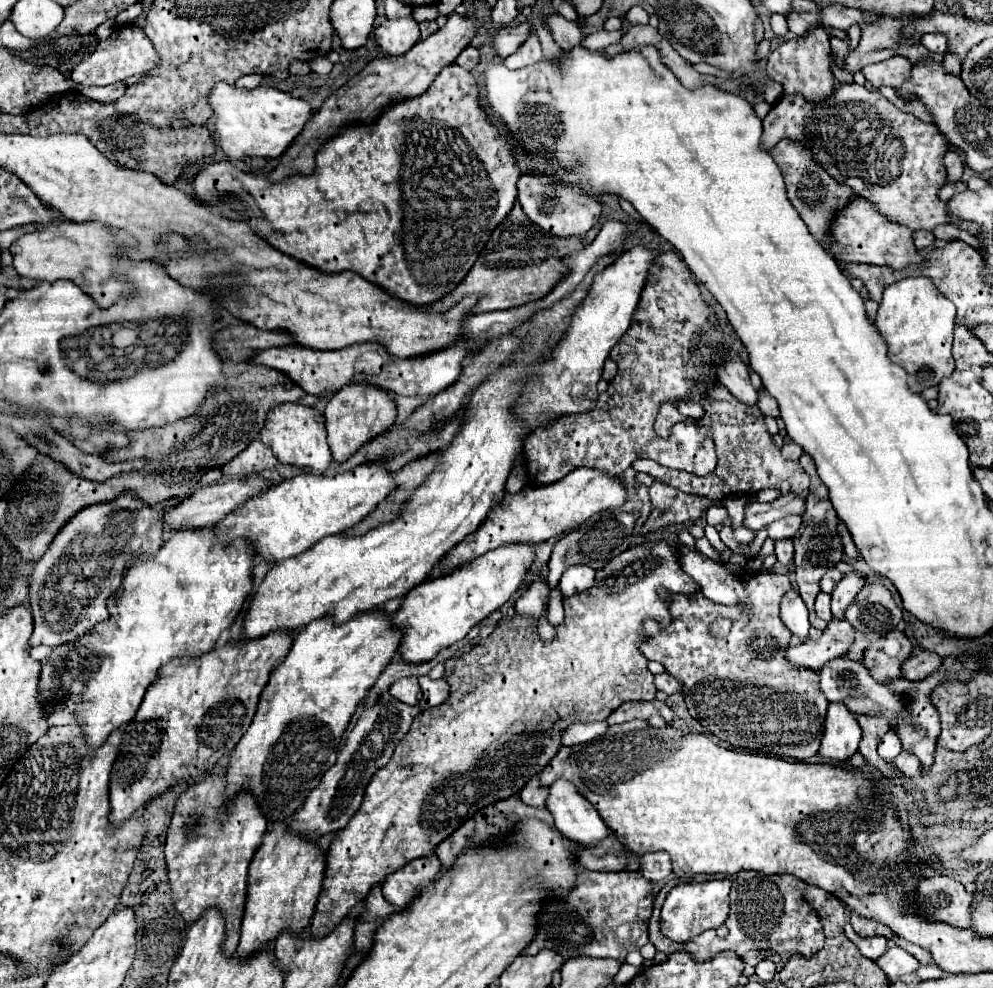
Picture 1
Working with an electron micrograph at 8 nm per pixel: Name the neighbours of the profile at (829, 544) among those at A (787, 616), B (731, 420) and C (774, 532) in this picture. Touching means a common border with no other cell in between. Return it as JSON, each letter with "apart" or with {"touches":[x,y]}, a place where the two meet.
{"A":{"touches":[805,604]},"B":{"touches":[808,477]},"C":{"touches":[800,526]}}

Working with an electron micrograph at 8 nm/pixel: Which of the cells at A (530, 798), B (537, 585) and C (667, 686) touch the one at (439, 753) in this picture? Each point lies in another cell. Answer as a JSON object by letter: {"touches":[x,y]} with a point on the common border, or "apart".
{"A":{"touches":[527,781]},"B":{"touches":[522,615]},"C":{"touches":[654,683]}}

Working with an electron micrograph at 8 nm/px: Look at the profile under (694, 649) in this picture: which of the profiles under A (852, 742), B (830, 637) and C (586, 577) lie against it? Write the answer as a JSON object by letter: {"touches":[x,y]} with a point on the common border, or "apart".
{"A":{"touches":[823,728]},"B":{"touches":[796,666]},"C":"apart"}

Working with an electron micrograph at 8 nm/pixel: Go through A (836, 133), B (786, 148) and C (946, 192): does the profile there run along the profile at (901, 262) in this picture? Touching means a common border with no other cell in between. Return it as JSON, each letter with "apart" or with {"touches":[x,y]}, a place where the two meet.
{"A":{"touches":[881,213]},"B":{"touches":[834,218]},"C":"apart"}

